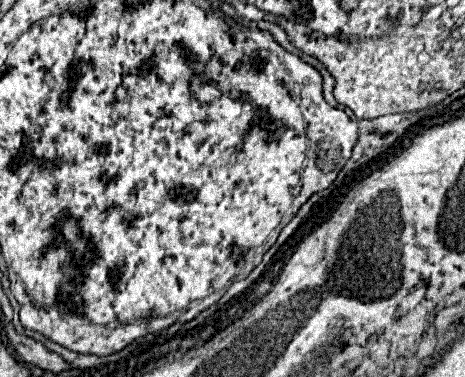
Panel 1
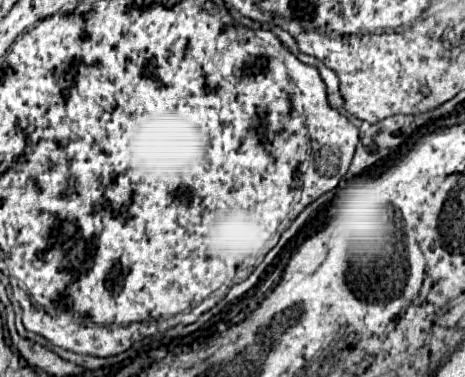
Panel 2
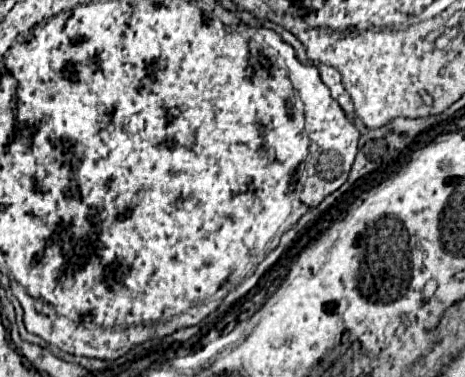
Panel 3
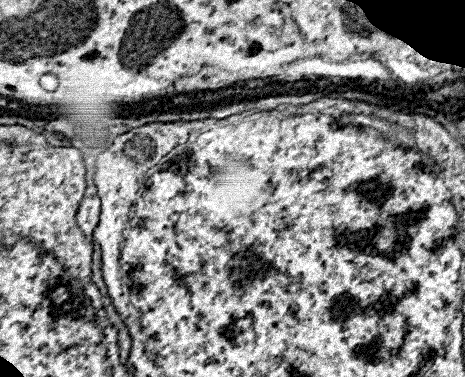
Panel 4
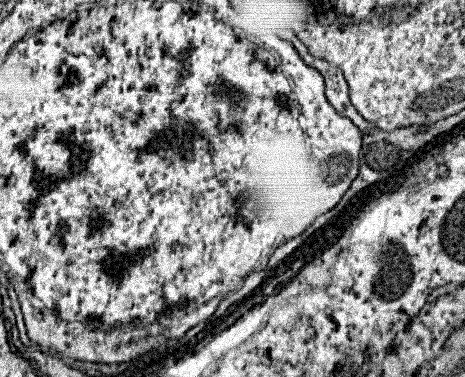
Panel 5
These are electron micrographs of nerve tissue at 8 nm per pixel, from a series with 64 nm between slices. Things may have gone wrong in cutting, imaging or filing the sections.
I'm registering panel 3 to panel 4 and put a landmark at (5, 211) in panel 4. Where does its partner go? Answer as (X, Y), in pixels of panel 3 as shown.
(404, 38)

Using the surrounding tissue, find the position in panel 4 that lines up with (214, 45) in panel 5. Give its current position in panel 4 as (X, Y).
(164, 316)

